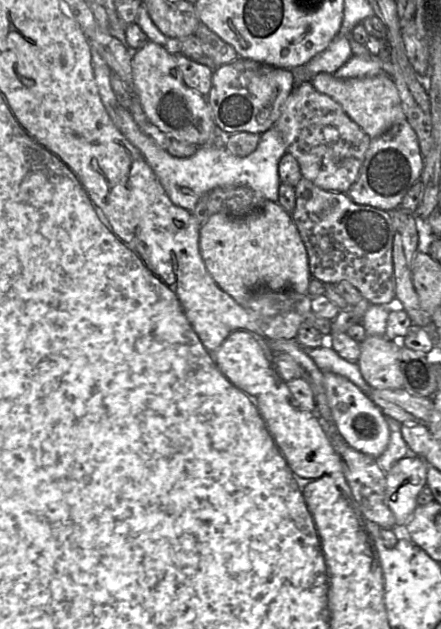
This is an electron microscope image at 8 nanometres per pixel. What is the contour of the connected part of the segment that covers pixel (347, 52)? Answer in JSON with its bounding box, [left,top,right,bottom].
[290,36,353,86]

